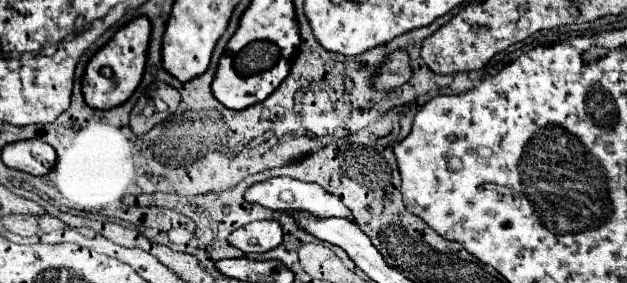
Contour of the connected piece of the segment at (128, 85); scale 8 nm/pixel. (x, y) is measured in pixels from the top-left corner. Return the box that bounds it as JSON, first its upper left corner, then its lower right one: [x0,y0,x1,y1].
[83,17,151,109]

